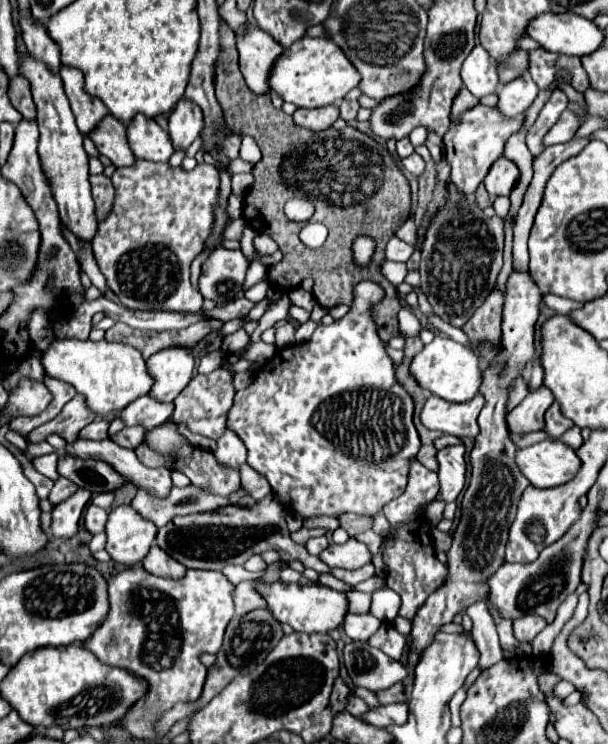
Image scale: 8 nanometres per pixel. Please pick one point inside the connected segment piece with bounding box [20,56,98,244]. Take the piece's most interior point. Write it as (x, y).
(63, 159)

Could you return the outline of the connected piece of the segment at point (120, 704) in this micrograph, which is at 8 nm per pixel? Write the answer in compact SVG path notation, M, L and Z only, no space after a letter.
M70 644L62 648L34 650L10 668L10 676L2 680L2 696L10 700L12 710L36 728L62 726L84 728L94 724L112 724L122 718L124 712L146 692L146 684L132 674L102 664L82 644Z

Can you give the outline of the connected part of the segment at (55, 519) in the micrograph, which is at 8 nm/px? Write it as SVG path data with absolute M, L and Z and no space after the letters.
M80 488L74 496L60 502L52 510L52 534L58 538L72 538L78 534L78 522L84 506L90 502L90 492Z

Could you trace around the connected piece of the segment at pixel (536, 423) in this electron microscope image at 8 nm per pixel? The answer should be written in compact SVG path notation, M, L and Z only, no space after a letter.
M540 386L538 390L530 392L530 396L526 396L526 400L522 400L506 416L510 434L522 436L526 432L544 430L544 414L546 414L546 408L550 408L552 402L554 402L554 394L546 386Z

